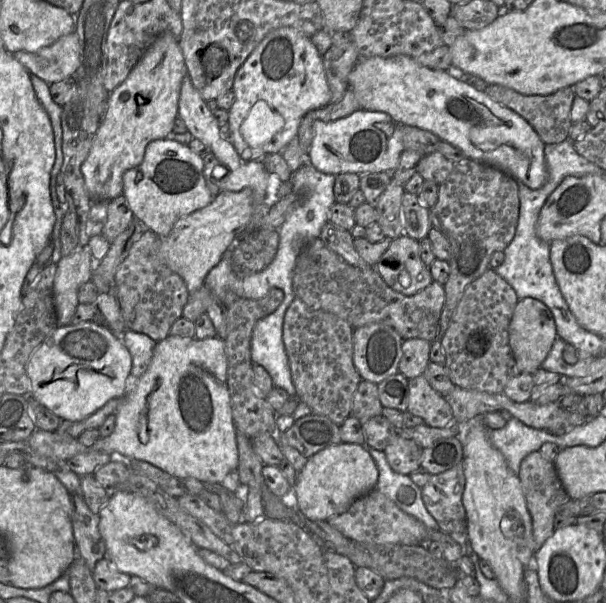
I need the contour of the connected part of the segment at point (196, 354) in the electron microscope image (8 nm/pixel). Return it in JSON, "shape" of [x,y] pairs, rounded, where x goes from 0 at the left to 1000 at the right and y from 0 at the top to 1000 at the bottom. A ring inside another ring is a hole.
{"shape":[[[277,556],[261,566],[243,614],[211,638],[190,690],[186,718],[160,728],[150,741],[140,741],[127,726],[91,715],[58,713],[43,731],[59,751],[96,768],[107,768],[129,751],[158,746],[182,753],[185,761],[201,758],[241,765],[281,788],[317,791],[333,801],[376,798],[383,784],[391,783],[394,755],[375,637],[375,592],[370,566],[358,557],[325,562]]]}

